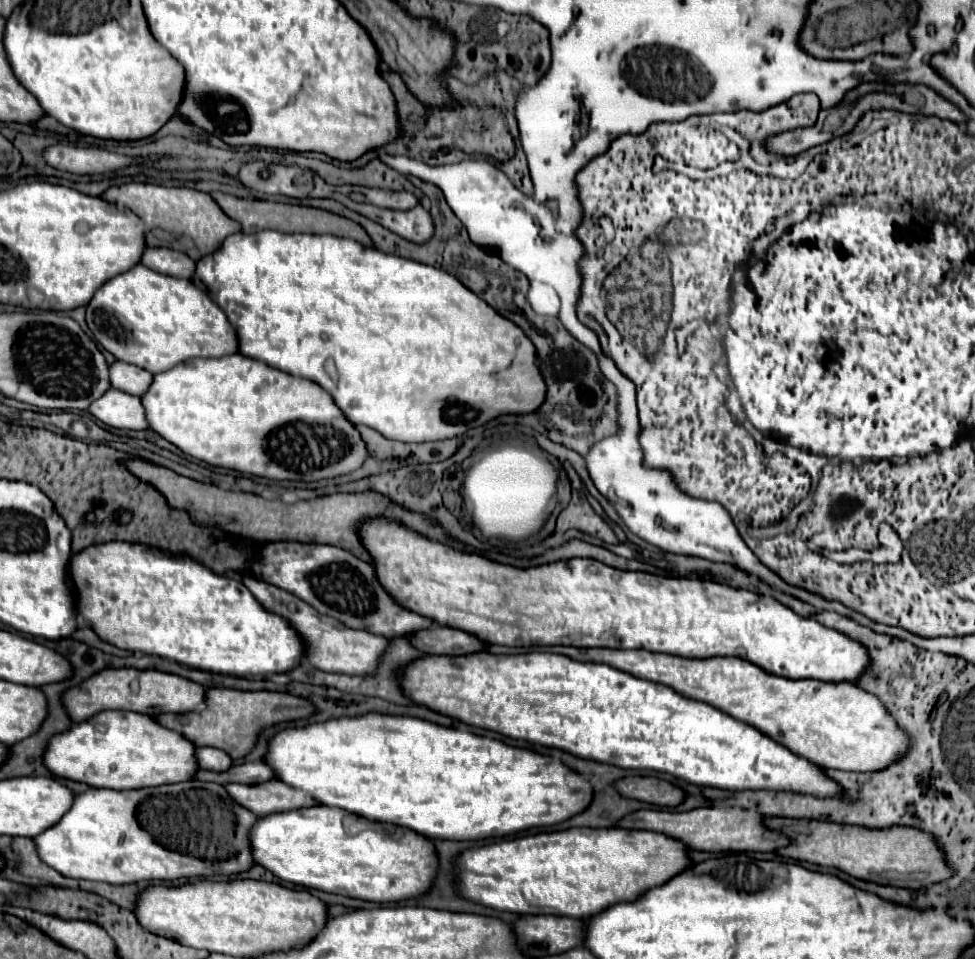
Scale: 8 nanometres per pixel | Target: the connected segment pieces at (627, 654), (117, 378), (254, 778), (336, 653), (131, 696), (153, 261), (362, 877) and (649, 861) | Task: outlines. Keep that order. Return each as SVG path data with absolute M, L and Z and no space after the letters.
M547 647L575 661L605 663L633 677L667 685L679 695L711 703L715 709L757 727L761 733L787 747L791 753L825 769L841 771L881 771L903 755L909 747L907 735L887 715L887 709L871 693L853 683L829 683L819 679L785 679L755 667L739 657L683 659L675 655L651 653L643 649L577 649Z
M115 361L109 367L109 373L111 373L111 385L115 389L125 391L129 395L137 395L137 397L145 395L153 381L153 375L149 371L129 365L129 363L123 363L123 361Z
M241 763L241 765L231 767L227 773L211 773L211 771L201 769L195 775L195 779L197 781L217 781L223 785L227 785L231 781L255 785L255 783L265 783L265 781L275 779L275 773L267 763Z
M243 577L243 585L267 611L287 619L289 625L299 633L299 637L303 637L303 643L307 643L305 659L313 667L329 673L347 673L347 675L371 673L377 667L377 661L387 647L387 639L379 639L379 635L367 635L367 631L355 631L351 627L343 627L343 623L327 615L321 615L319 611L315 611L311 605L303 603L299 597L291 595L289 591L271 587L269 583L263 583L259 579Z
M103 669L85 683L81 683L81 687L71 687L63 695L63 703L73 723L83 723L95 713L107 709L137 711L147 715L197 713L205 705L203 697L205 697L205 687L181 675L163 673L163 671L139 671L139 669Z
M149 247L143 255L141 261L145 267L155 269L157 273L171 275L171 277L181 277L181 279L191 279L195 273L195 261L193 261L193 271L191 271L191 257L173 249L165 247Z
M317 805L309 809L295 809L295 811L261 817L259 823L255 823L255 829L251 831L251 847L253 847L255 861L259 865L267 867L279 879L307 889L319 889L319 891L337 893L337 895L355 897L373 903L405 901L427 893L439 871L439 859L433 841L411 829L397 827L397 825L385 823L387 829L381 831L373 827L383 827L383 825L371 823L359 815L351 815L335 807Z
M571 827L467 849L457 859L461 895L481 905L523 915L589 919L615 905L639 899L651 887L691 867L683 841L655 831Z

